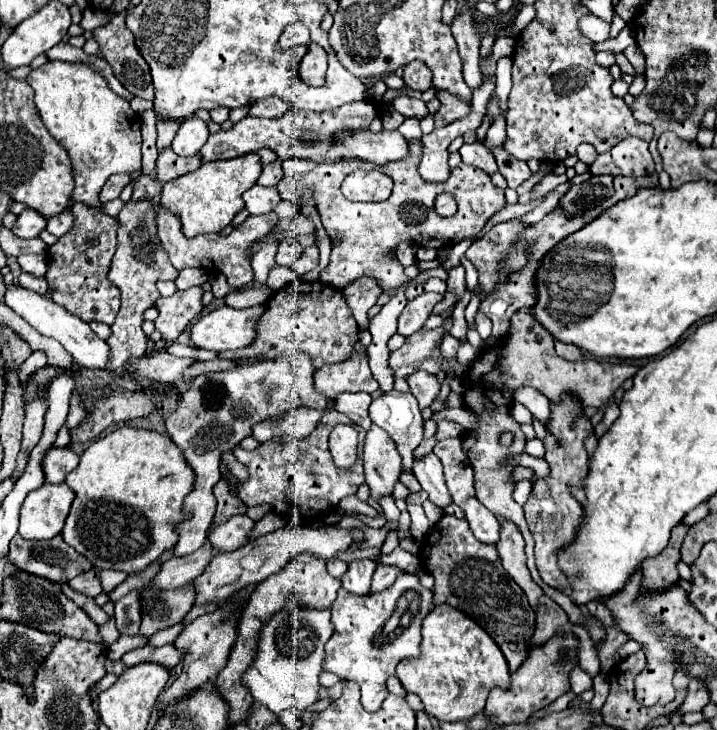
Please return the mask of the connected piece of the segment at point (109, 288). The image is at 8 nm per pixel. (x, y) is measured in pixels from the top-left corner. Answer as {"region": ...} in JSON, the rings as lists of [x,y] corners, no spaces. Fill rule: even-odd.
{"region":[[[73,204],[71,214],[73,214],[73,228],[65,236],[59,238],[57,246],[51,246],[51,250],[49,250],[45,276],[47,276],[47,282],[55,286],[53,302],[63,306],[67,312],[79,316],[85,322],[97,320],[97,322],[105,322],[111,326],[111,322],[115,320],[117,310],[119,310],[119,290],[107,280],[109,264],[111,264],[111,258],[117,248],[117,220],[103,214],[99,208],[87,208],[87,204]],[[91,238],[99,240],[99,246],[89,246]]]}

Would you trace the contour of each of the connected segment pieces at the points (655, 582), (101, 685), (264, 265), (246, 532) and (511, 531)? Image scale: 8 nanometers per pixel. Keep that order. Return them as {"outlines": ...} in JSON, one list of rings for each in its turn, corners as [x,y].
{"outlines":[[[[677,524],[671,530],[671,540],[669,540],[667,548],[663,552],[659,552],[659,556],[653,556],[651,560],[645,560],[641,564],[643,576],[645,576],[643,588],[659,590],[659,588],[665,588],[679,580],[679,572],[677,572],[675,564],[679,560],[679,548],[681,548],[685,534],[687,534],[687,526]]],[[[105,674],[105,678],[103,678],[103,680],[99,680],[99,682],[89,690],[89,698],[91,698],[91,702],[95,702],[95,700],[97,700],[97,694],[99,694],[99,692],[103,692],[105,688],[109,688],[115,680],[117,680],[117,676],[115,676],[115,674]]],[[[275,238],[271,244],[265,244],[265,246],[251,258],[251,266],[253,266],[253,274],[255,274],[255,280],[253,280],[253,282],[259,282],[259,284],[265,284],[265,282],[267,282],[271,268],[277,266],[277,264],[275,264],[277,244],[279,244],[279,240]]],[[[247,514],[233,516],[225,524],[209,530],[209,542],[217,552],[233,552],[239,546],[251,542],[251,532],[255,528],[255,520]]],[[[511,522],[501,524],[501,540],[497,544],[497,552],[501,556],[503,568],[507,568],[509,576],[521,586],[521,590],[525,592],[529,604],[533,608],[537,608],[539,596],[543,594],[543,590],[531,580],[531,576],[527,572],[525,542],[523,542],[523,536],[521,536],[521,532],[515,524],[511,524]]]]}

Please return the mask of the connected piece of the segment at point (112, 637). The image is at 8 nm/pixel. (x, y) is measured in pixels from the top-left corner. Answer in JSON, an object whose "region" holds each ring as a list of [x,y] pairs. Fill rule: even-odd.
{"region":[[[113,620],[107,622],[107,624],[103,624],[103,626],[99,626],[99,634],[103,638],[103,644],[107,644],[107,646],[111,646],[119,638],[119,632],[117,632]]]}

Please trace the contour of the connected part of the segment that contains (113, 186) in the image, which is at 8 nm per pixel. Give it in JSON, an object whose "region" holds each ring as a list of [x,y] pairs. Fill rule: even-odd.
{"region":[[[115,174],[107,180],[107,184],[103,186],[101,194],[99,194],[99,200],[101,202],[109,202],[109,200],[115,200],[119,198],[121,190],[131,182],[131,176],[129,174]]]}

